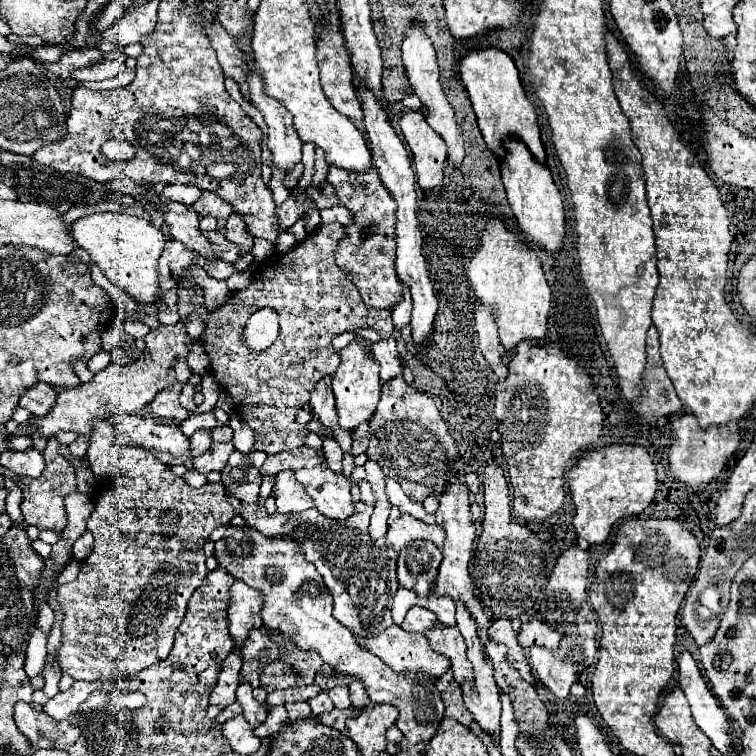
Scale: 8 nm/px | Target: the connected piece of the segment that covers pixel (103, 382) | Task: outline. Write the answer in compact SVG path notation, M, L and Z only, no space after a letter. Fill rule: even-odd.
M173 324L173 326L159 326L151 330L145 336L145 342L149 352L143 354L141 360L129 366L109 364L103 372L95 374L91 382L59 392L57 404L51 410L51 414L47 414L47 418L35 418L39 432L45 438L49 438L61 430L71 430L71 432L77 432L79 436L91 438L91 432L93 432L91 422L95 418L105 418L107 414L131 414L143 408L145 404L149 404L157 392L175 384L175 372L171 364L175 362L175 358L187 358L189 346L195 340L185 332L183 324Z

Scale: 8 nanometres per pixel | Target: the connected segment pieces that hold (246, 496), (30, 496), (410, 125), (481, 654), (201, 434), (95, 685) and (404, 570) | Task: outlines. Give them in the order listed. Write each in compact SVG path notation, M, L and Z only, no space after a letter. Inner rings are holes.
M225 468L223 472L223 482L227 484L227 488L233 492L233 496L241 502L257 502L259 500L259 490L261 490L261 474L257 468L251 468L247 472L247 480L243 484L235 484L229 476L229 468Z
M49 438L47 448L41 452L47 466L41 474L41 478L27 478L27 476L17 476L19 482L25 484L23 488L23 502L21 502L21 512L25 514L25 522L31 526L37 526L39 530L57 530L61 532L67 524L63 500L71 492L77 492L77 482L75 482L75 468L61 456L57 454L57 440Z
M405 112L399 120L401 134L411 148L417 184L423 190L439 186L445 170L445 142L443 138L427 124L421 112Z
M457 602L457 614L455 614L455 620L457 620L457 626L467 642L467 658L471 662L474 671L475 690L469 690L463 700L465 700L465 706L467 710L473 714L473 720L485 730L485 732L499 732L499 718L501 718L501 700L499 700L499 690L497 690L497 684L493 678L493 666L491 659L483 646L481 646L481 640L477 636L477 624L471 616L471 612L467 610L467 606L463 606L463 602Z
M199 430L189 438L189 454L191 458L197 458L199 454L207 452L213 446L211 442L211 432L209 430Z
M73 682L73 686L65 692L59 692L53 696L45 706L43 712L47 712L55 720L65 720L71 714L77 712L79 704L93 692L93 690L111 690L109 682Z
M413 540L397 558L397 578L403 588L411 588L417 596L427 596L437 578L441 550L429 540Z

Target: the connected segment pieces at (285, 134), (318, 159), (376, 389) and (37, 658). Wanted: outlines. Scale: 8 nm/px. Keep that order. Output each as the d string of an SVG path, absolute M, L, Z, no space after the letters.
M255 68L249 74L251 102L263 114L269 126L269 150L273 156L273 166L279 170L293 170L295 164L301 162L301 146L303 142L297 138L293 128L291 114L281 106L281 102L269 98L263 92L263 80Z
M317 150L315 152L315 176L313 176L313 184L315 186L321 184L321 182L325 182L327 170L329 170L329 166L327 166L327 162L323 158L323 150Z
M351 342L347 348L341 350L341 364L333 374L333 394L337 402L339 426L343 430L355 430L361 422L373 416L381 394L381 378L377 362L365 354L365 344Z
M39 628L33 630L35 634L31 634L29 638L29 646L27 646L25 657L25 672L27 676L37 676L43 670L45 664L45 656L47 656L47 638L41 634Z

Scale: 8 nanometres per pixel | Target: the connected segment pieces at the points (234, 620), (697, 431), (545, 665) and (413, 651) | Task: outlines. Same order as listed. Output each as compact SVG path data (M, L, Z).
M235 582L231 588L229 604L229 632L233 636L235 648L241 650L249 632L263 626L261 620L263 596L243 582Z
M693 414L679 416L673 426L673 444L669 448L669 466L671 472L677 476L679 482L687 486L699 486L709 484L715 474L719 474L719 468L723 470L731 454L737 450L739 444L739 428L735 422L727 422L723 426L707 426L701 428L699 422L695 422Z
M563 636L559 642L559 650L543 650L543 646L533 646L529 650L529 666L535 672L535 678L549 688L557 698L567 698L569 688L579 680L579 668L575 664L581 664L581 672L589 668L595 662L597 654L597 640L595 638L583 638L583 636Z
M397 624L389 626L387 630L383 630L377 636L355 636L355 640L359 640L359 644L365 650L369 650L375 656L379 656L385 664L389 664L393 670L399 670L399 672L403 672L403 670L425 670L429 676L439 678L451 666L449 658L445 658L445 656L437 654L435 650L431 650L431 646L429 646L429 642L427 642L427 638L423 634L405 632Z

